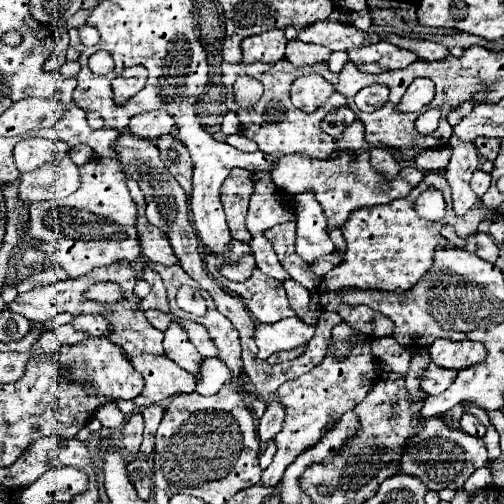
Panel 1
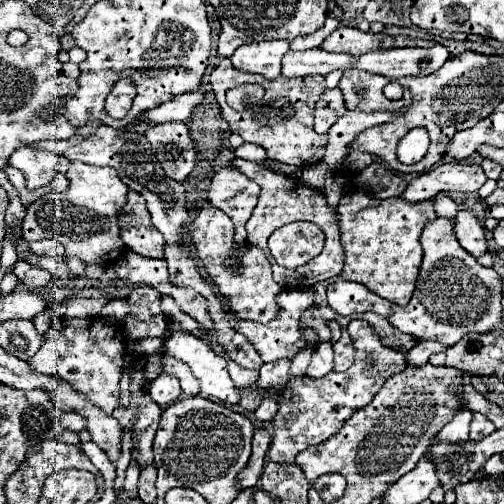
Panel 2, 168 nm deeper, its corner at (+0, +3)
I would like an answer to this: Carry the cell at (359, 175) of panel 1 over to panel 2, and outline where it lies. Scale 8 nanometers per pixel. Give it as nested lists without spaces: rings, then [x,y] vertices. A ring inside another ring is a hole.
[[[450,161],[440,165],[438,169],[416,175],[400,197],[410,203],[418,203],[424,199],[432,199],[442,191],[476,192],[484,183],[486,183],[486,175],[480,165]]]

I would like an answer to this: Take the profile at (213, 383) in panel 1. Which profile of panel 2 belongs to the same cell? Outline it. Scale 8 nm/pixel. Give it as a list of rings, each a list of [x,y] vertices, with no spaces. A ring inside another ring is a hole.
[[[360,319],[350,321],[348,325],[350,337],[354,337],[354,349],[356,349],[356,359],[352,367],[344,373],[330,371],[322,379],[292,379],[284,389],[278,393],[264,393],[256,391],[256,385],[250,387],[250,391],[258,393],[260,397],[272,397],[278,401],[280,409],[272,421],[274,429],[274,439],[270,447],[270,459],[276,463],[292,463],[296,455],[312,445],[320,445],[332,435],[340,431],[340,427],[352,417],[354,411],[366,407],[374,395],[380,391],[384,381],[396,373],[402,373],[408,367],[406,355],[400,351],[394,351],[390,347],[384,347],[376,335],[376,331]],[[370,355],[374,359],[374,367],[366,369],[364,367],[364,357]]]

